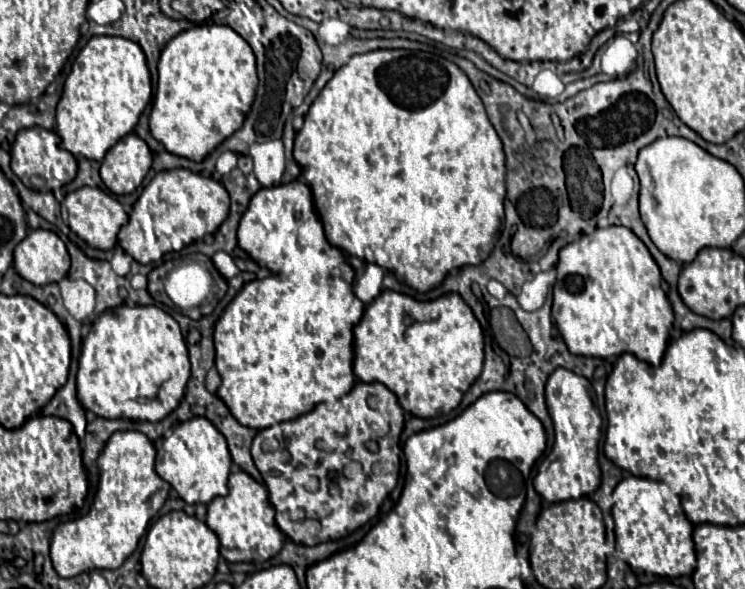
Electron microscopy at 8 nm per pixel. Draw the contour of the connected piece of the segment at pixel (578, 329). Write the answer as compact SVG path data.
M625 226L597 228L593 234L585 234L577 242L561 248L551 314L569 352L597 358L629 352L651 366L661 364L673 324L673 308L661 288L661 270L647 246L637 238L637 234L633 234L633 230Z

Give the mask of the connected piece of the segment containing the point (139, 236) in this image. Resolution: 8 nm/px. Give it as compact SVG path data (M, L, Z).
M187 168L161 170L133 204L129 222L119 232L119 246L139 264L149 264L167 252L177 252L187 244L201 240L205 234L213 234L227 214L229 194L221 182Z

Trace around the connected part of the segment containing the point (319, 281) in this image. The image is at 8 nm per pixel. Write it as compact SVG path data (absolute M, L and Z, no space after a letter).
M293 180L289 184L281 184L281 186L273 186L273 188L261 188L249 202L241 224L239 224L239 246L263 268L271 270L271 276L263 279L255 279L253 282L247 282L239 294L231 300L231 304L225 308L225 312L221 314L221 318L215 322L215 334L213 334L213 342L215 347L215 366L221 374L221 386L217 390L217 396L227 404L227 408L231 410L231 414L249 428L255 430L263 430L269 428L277 422L285 422L285 420L293 420L301 414L311 412L317 404L329 400L329 398L341 398L343 394L347 394L353 386L355 386L355 374L353 374L353 326L361 320L365 304L355 296L353 292L353 282L355 282L355 270L347 264L345 254L337 248L331 246L323 234L323 226L321 220L317 216L317 212L313 210L313 194L311 188L305 182Z

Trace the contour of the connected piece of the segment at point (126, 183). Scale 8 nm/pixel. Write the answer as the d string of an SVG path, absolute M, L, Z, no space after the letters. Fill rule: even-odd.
M135 132L123 136L101 162L101 180L113 194L133 192L151 168L151 150Z

